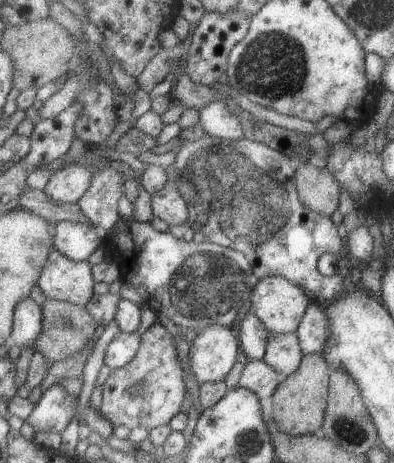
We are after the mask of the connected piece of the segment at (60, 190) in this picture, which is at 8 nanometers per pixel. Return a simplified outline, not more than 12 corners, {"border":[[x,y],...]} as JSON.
{"border":[[82,162],[55,170],[44,192],[74,204],[88,192],[94,173]]}

